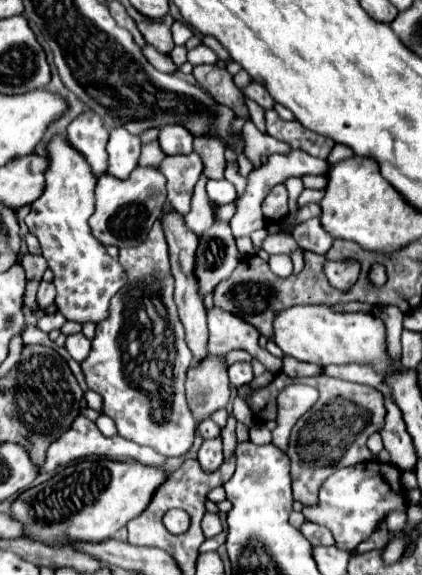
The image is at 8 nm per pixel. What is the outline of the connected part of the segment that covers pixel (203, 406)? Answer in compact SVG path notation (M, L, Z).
M208 356L206 362L200 362L200 366L190 366L186 380L186 400L196 422L202 422L216 410L228 406L230 386L224 358Z

